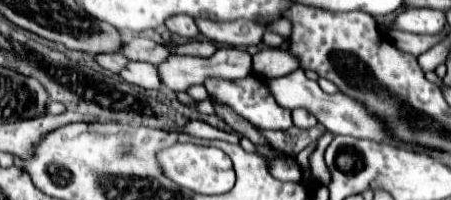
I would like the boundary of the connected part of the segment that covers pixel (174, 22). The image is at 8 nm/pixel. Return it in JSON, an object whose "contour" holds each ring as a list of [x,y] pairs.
{"contour":[[[172,16],[172,20],[166,20],[164,26],[166,26],[172,34],[178,34],[178,36],[188,38],[188,40],[200,36],[200,32],[198,32],[192,16]]]}

